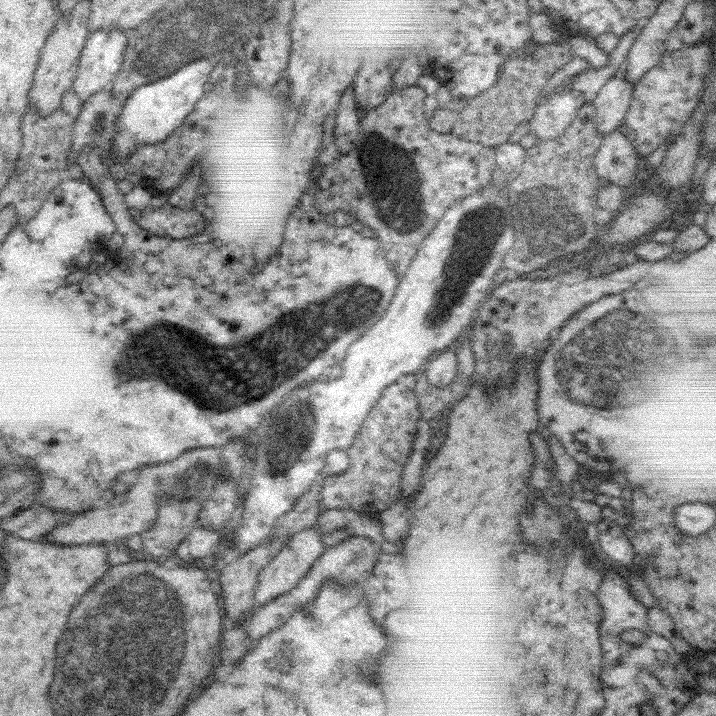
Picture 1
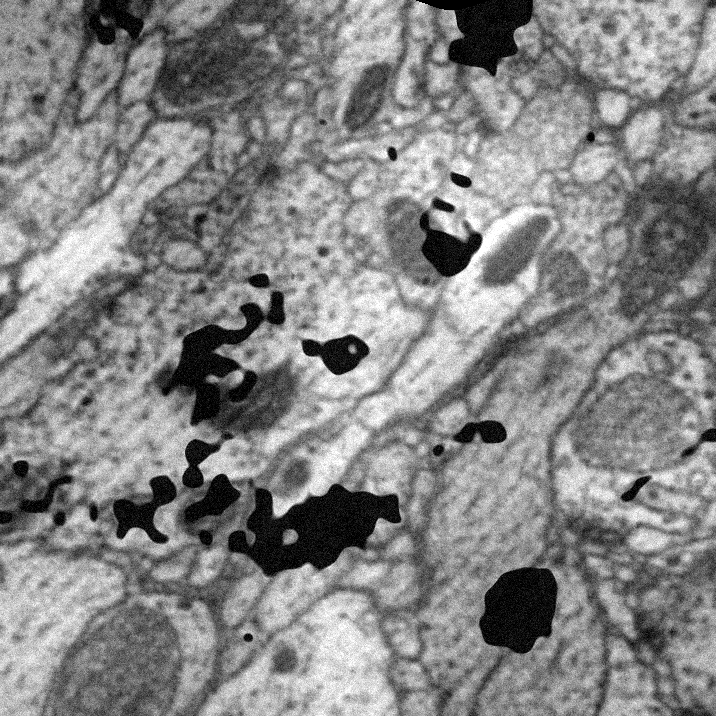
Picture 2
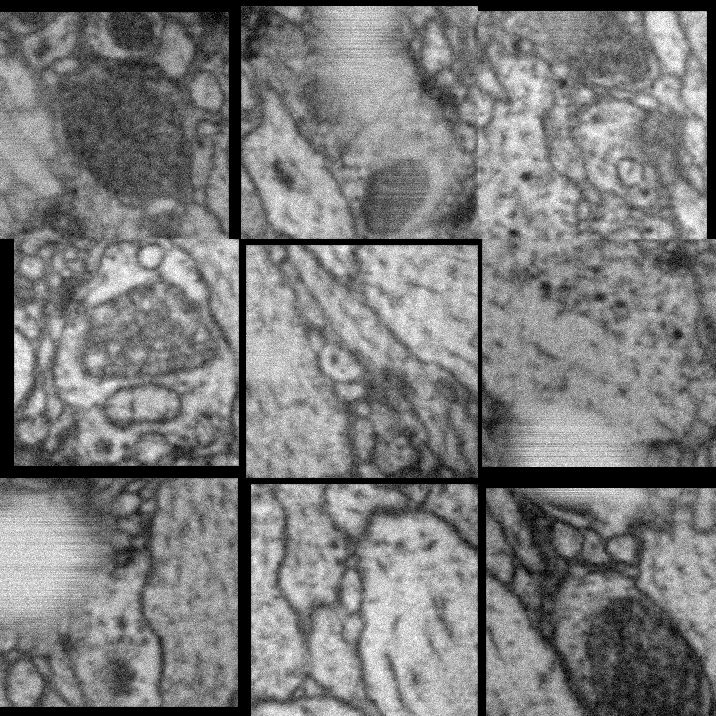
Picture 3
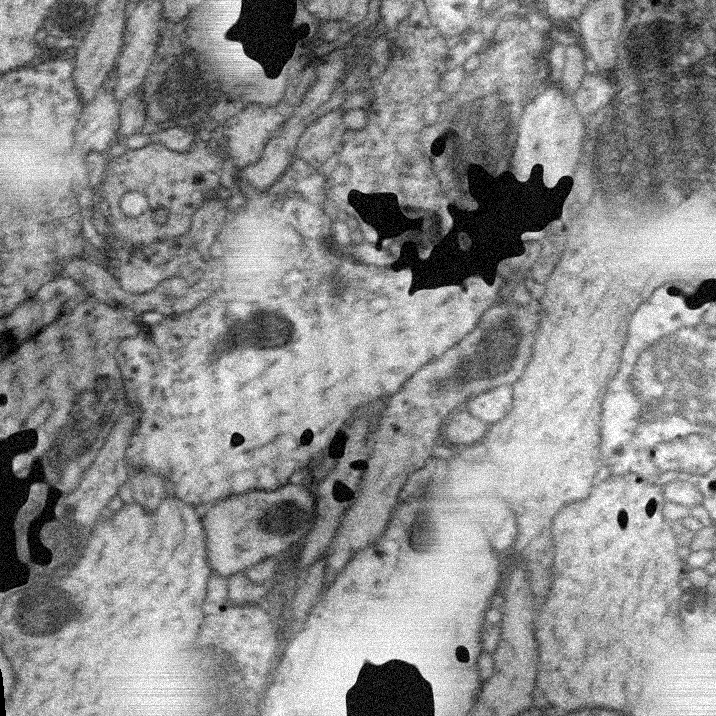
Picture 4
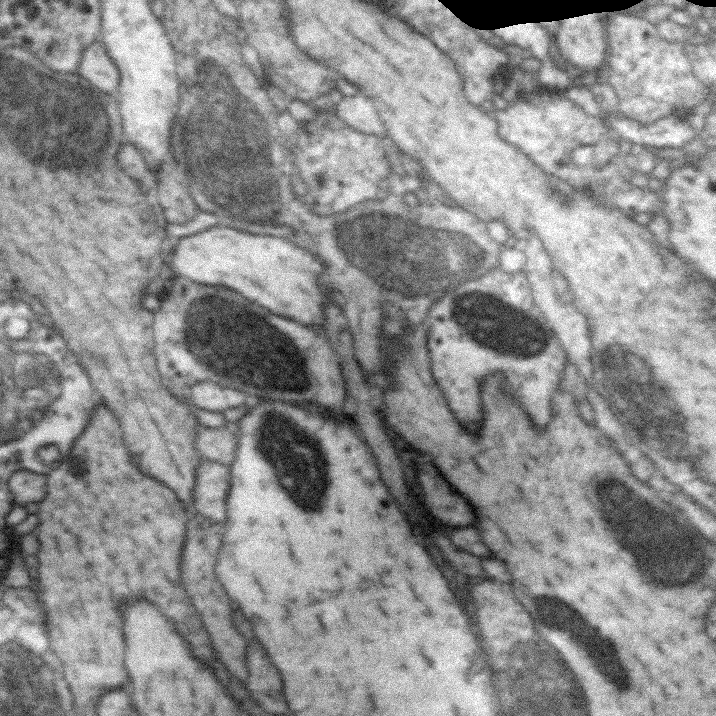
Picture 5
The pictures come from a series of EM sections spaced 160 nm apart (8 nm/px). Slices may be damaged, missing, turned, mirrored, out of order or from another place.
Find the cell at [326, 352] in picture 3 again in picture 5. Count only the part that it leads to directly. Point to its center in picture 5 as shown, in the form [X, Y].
[205, 394]

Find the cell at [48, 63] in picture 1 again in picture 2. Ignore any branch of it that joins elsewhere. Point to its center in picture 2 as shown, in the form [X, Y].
[104, 62]

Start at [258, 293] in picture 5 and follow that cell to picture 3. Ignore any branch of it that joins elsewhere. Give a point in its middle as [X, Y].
[584, 337]

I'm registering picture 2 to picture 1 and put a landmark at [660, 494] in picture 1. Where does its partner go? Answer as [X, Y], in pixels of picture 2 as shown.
[656, 563]

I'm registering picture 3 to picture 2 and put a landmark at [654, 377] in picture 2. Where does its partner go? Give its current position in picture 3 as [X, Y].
[160, 285]

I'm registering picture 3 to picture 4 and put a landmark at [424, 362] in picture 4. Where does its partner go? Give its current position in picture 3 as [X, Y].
[389, 323]

